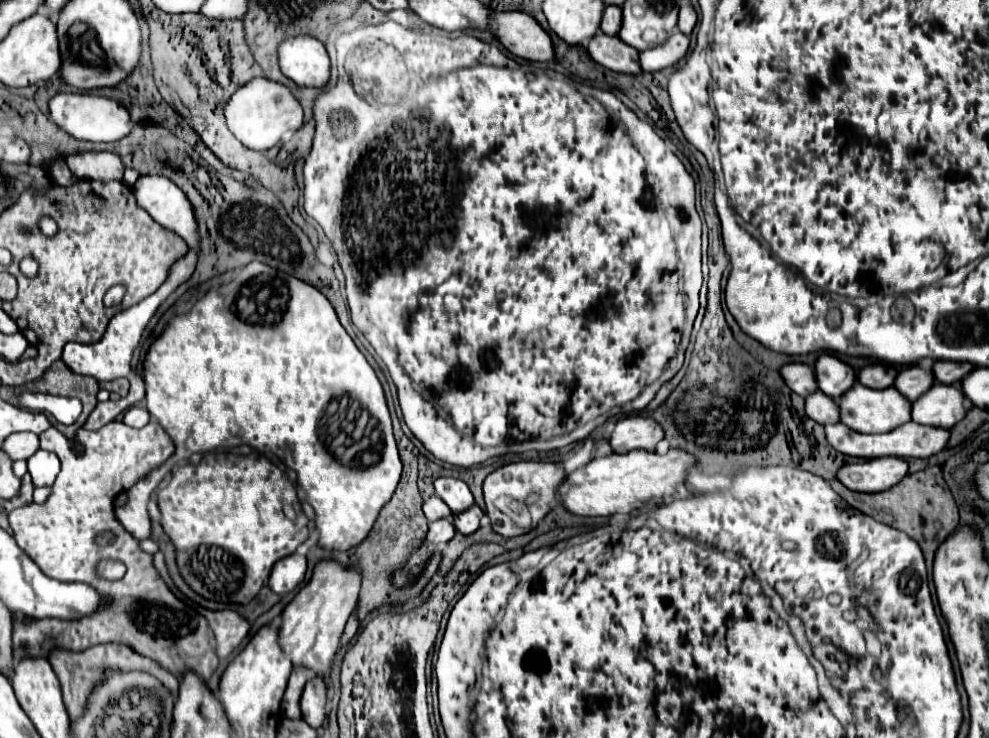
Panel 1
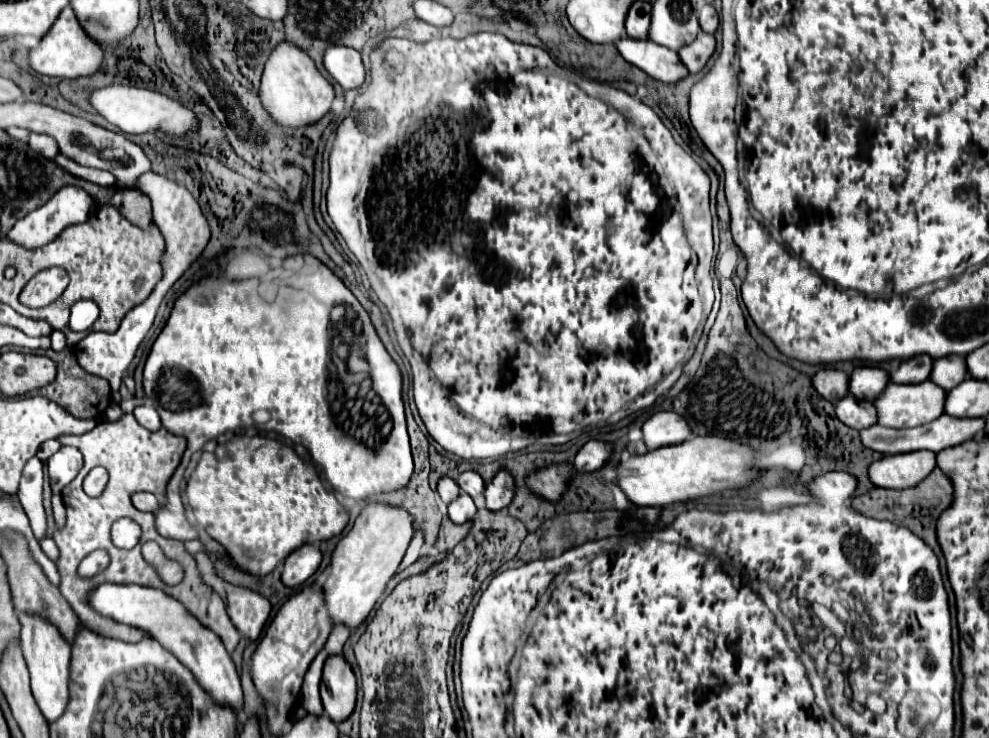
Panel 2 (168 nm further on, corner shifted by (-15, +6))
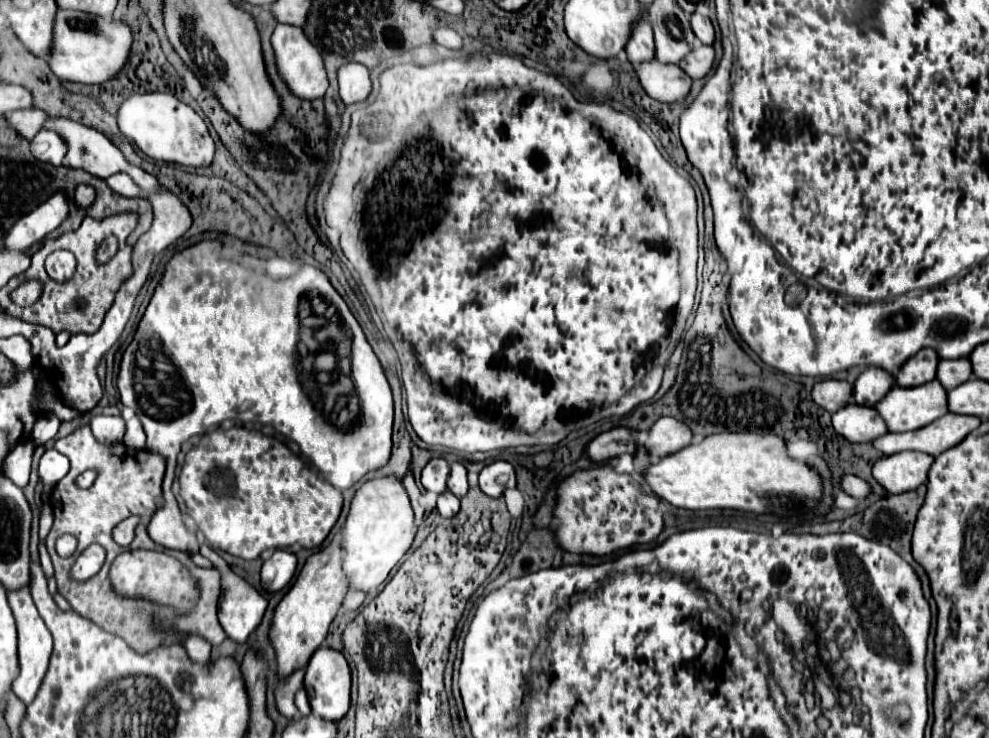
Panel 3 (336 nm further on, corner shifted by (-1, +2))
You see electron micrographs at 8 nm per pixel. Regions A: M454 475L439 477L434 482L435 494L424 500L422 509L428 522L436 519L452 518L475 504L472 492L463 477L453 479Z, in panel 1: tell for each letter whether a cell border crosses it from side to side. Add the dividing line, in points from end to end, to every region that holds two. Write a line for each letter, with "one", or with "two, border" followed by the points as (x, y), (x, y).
A: two, border (433, 494), (439, 497), (452, 513)

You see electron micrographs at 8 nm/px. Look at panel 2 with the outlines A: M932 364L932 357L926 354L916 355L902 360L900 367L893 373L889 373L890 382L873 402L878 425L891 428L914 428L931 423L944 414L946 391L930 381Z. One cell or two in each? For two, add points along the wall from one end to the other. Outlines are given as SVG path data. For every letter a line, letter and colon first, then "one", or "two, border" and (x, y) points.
A: two, border (928, 379), (926, 378), (922, 382), (914, 383), (890, 382)

